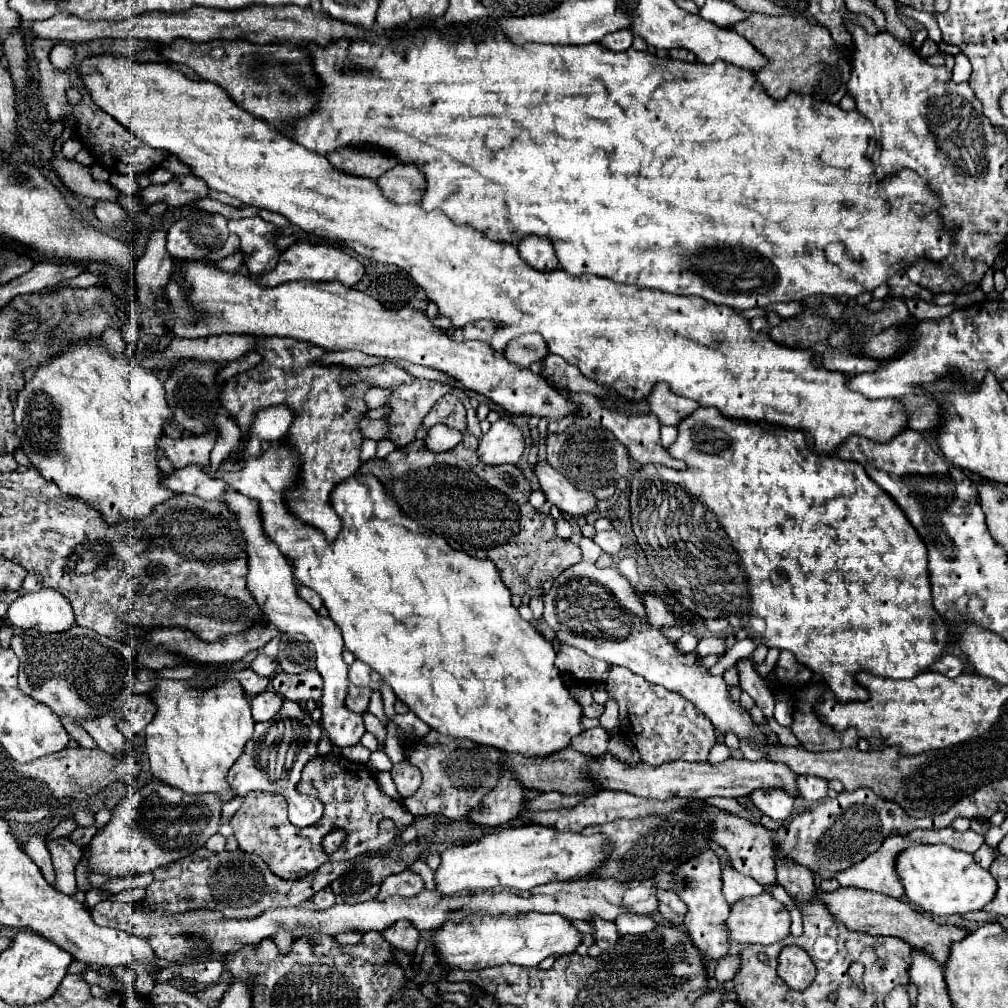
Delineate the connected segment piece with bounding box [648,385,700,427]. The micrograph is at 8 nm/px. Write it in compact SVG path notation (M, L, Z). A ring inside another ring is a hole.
M656 385L652 397L648 397L648 403L652 407L652 413L658 415L662 425L674 427L678 427L684 417L692 415L700 407L696 401L676 395L668 385Z

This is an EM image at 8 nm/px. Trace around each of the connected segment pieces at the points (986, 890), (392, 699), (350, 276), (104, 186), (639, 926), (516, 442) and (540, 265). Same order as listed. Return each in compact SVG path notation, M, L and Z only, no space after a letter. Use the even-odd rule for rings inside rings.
M914 845L898 853L896 857L896 873L900 877L900 883L904 887L904 897L914 903L918 909L922 909L926 915L942 917L942 915L964 915L968 911L982 909L988 901L992 901L996 893L996 881L990 875L988 869L982 869L970 853L956 851L948 845Z
M382 685L380 687L380 693L382 693L382 701L384 701L384 713L386 713L386 717L388 719L392 719L396 713L394 713L394 703L396 703L396 695L392 693L392 689L390 689L390 685Z
M300 241L282 253L276 269L272 269L272 273L266 273L264 277L260 277L260 283L266 287L272 287L272 285L280 285L286 281L310 279L310 281L340 281L344 285L354 287L362 279L362 275L364 275L364 265L358 259L354 259L352 255L344 253L340 247L326 245L326 243Z
M60 153L58 159L52 159L52 167L56 175L62 179L66 187L70 187L74 193L94 197L94 199L106 199L106 201L116 201L116 189L110 183L100 183L90 177L90 169L84 165L78 165L76 161L64 159Z
M622 913L620 917L616 917L614 925L616 925L616 929L618 929L622 935L626 935L626 933L630 933L630 935L640 935L640 933L644 933L644 931L648 931L648 929L654 929L654 927L656 927L656 921L654 921L650 915Z
M498 419L492 423L490 431L482 435L478 445L478 459L486 465L502 465L502 463L518 463L524 451L524 439L518 427L514 427L506 419Z
M538 235L524 237L518 245L518 251L520 251L520 257L524 261L528 261L528 265L532 265L534 269L552 271L558 267L556 253L552 249L552 241L544 239L544 237L538 237Z

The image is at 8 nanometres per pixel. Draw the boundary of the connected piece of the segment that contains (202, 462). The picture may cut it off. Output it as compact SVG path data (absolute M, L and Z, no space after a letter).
M210 429L206 435L188 435L188 437L170 437L160 441L160 449L170 459L170 463L180 469L184 465L198 465L208 467L210 465L210 451L216 443L216 431Z

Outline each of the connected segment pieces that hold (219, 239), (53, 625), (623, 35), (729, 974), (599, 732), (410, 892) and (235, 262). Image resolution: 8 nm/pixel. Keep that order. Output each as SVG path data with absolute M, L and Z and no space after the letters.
M192 211L168 229L166 249L174 259L208 259L208 253L228 239L226 223L220 213Z
M42 587L34 593L20 595L6 613L14 627L38 629L42 633L58 633L74 625L70 601L56 589Z
M620 29L616 33L608 33L600 45L604 45L606 49L610 51L624 51L624 49L630 49L632 45L632 33L628 33L628 29Z
M728 955L728 957L720 959L718 965L716 965L716 973L714 973L716 981L728 981L728 979L734 979L738 967L740 967L738 955Z
M592 727L592 729L586 729L580 735L576 735L570 745L584 755L602 755L606 751L608 739L610 739L610 735L606 729Z
M402 871L398 875L390 875L382 881L380 891L374 899L386 899L386 897L414 897L416 893L420 893L424 889L424 883L420 879L420 875L412 873L412 871Z
M236 253L236 255L232 255L232 257L226 257L226 259L222 259L222 261L216 261L216 265L220 267L220 269L224 269L224 271L238 271L242 265L240 265L240 253Z

